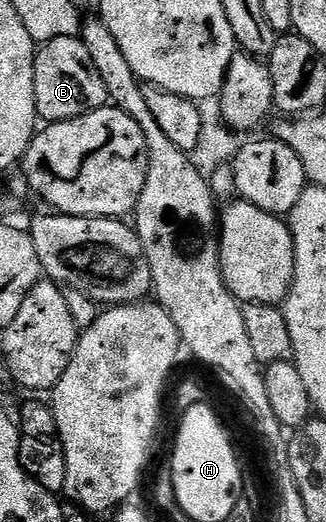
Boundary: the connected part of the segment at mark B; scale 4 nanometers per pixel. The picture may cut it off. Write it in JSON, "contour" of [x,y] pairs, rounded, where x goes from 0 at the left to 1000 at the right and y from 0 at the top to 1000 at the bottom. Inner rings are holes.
{"contour":[[[242,69],[147,77],[117,94],[101,142],[107,220],[123,232],[221,230],[331,197],[328,174]]]}

